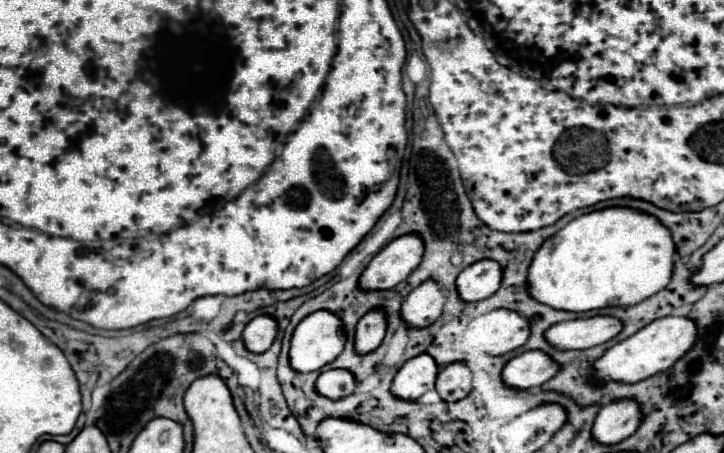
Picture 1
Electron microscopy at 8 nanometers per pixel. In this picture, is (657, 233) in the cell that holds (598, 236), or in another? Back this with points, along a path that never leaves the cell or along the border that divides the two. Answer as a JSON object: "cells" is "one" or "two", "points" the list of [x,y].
{"cells":"one","points":[[625,242]]}

